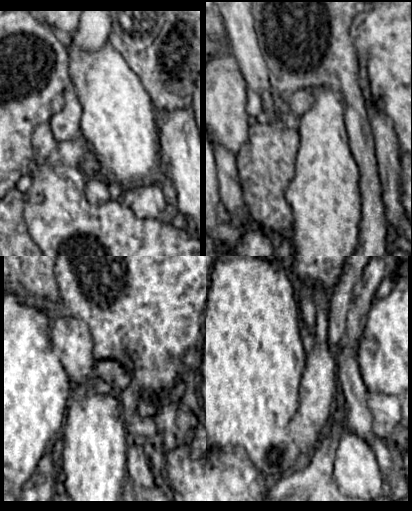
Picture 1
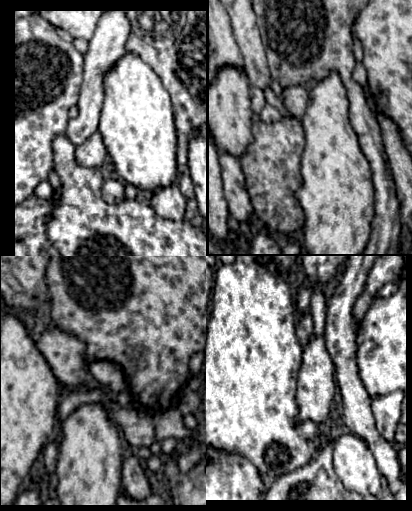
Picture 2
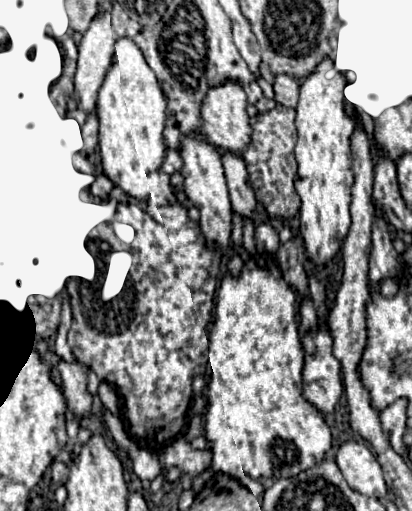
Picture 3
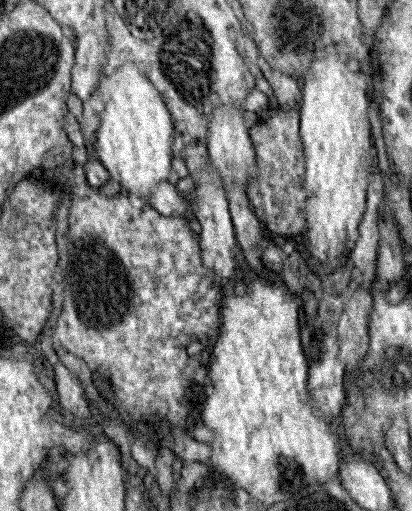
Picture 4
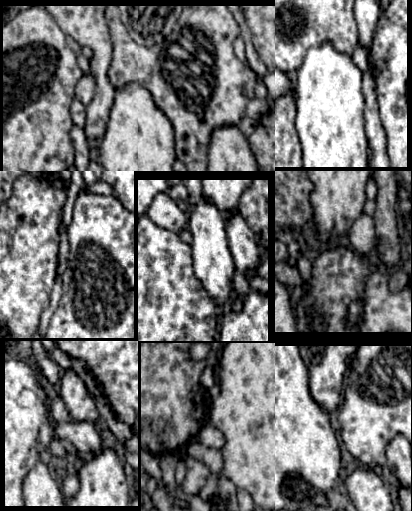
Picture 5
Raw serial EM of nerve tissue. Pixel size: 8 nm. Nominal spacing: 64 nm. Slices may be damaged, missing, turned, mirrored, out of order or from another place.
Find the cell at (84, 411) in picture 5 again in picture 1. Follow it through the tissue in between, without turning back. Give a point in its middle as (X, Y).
(72, 337)

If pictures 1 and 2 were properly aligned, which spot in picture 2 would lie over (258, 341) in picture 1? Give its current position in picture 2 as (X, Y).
(256, 341)

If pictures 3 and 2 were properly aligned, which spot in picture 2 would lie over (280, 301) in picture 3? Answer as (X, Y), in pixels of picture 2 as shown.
(276, 299)

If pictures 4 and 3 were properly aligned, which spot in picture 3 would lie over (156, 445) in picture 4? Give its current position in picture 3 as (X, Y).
(159, 462)

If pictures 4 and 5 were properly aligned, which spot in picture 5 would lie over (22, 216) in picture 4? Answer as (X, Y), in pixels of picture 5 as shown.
(18, 213)

